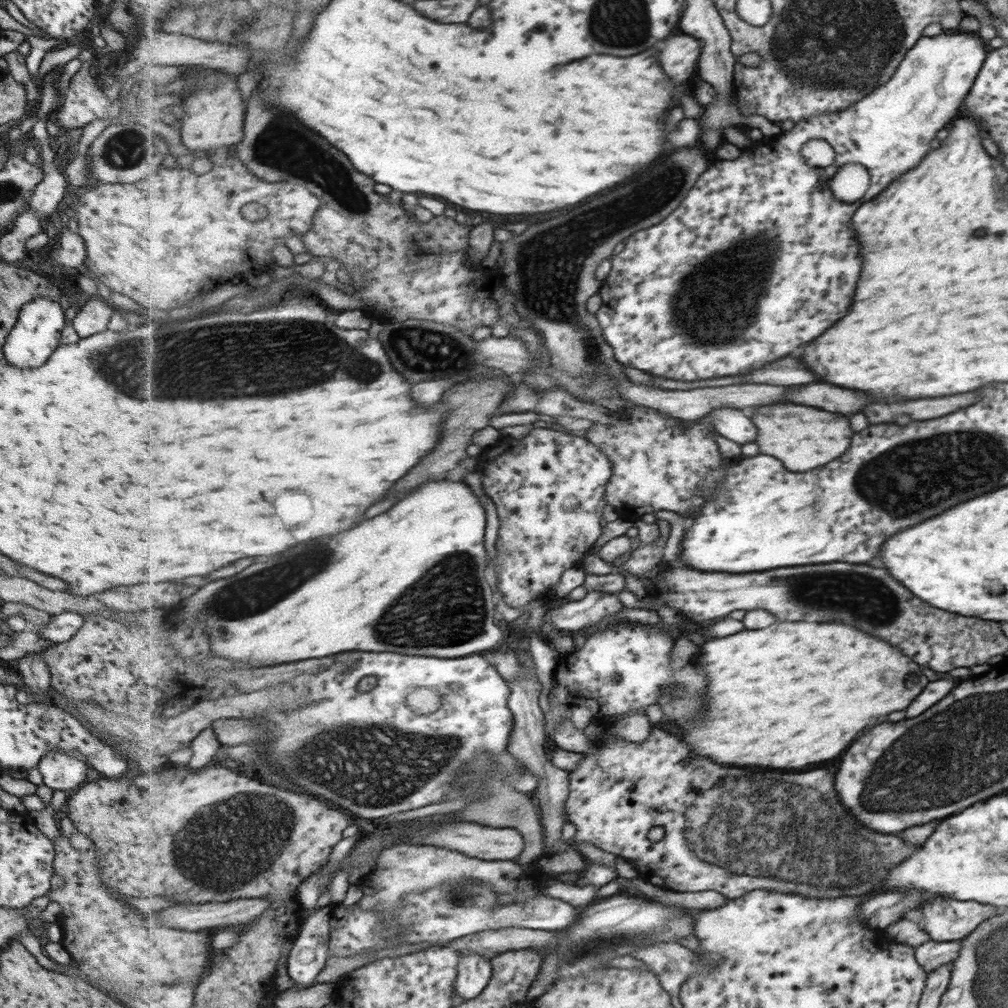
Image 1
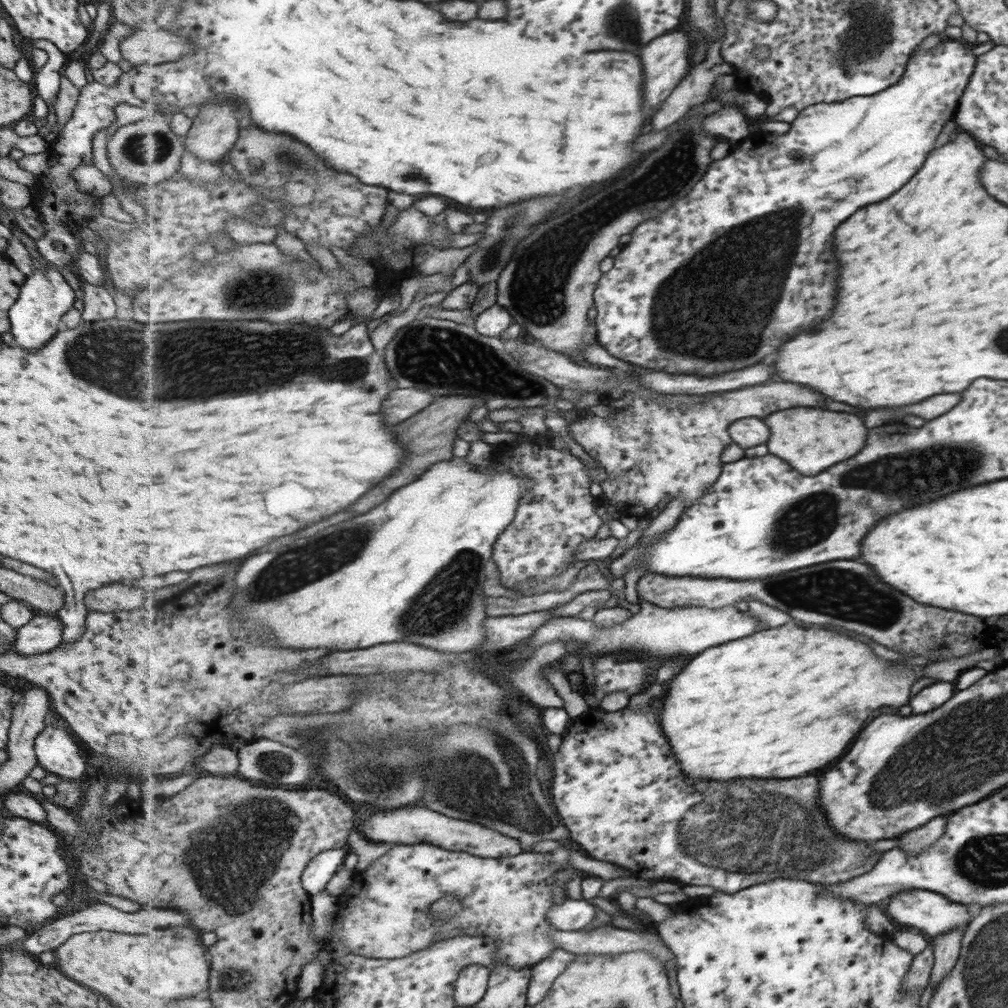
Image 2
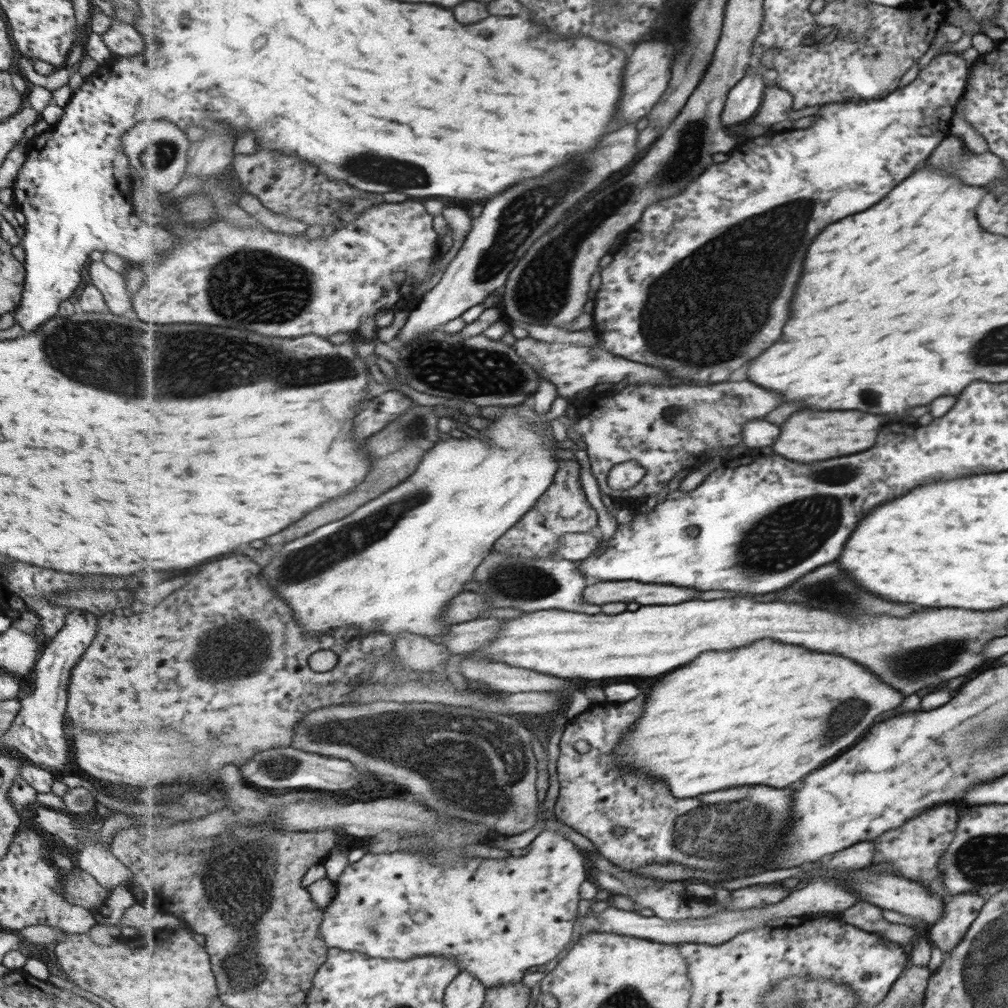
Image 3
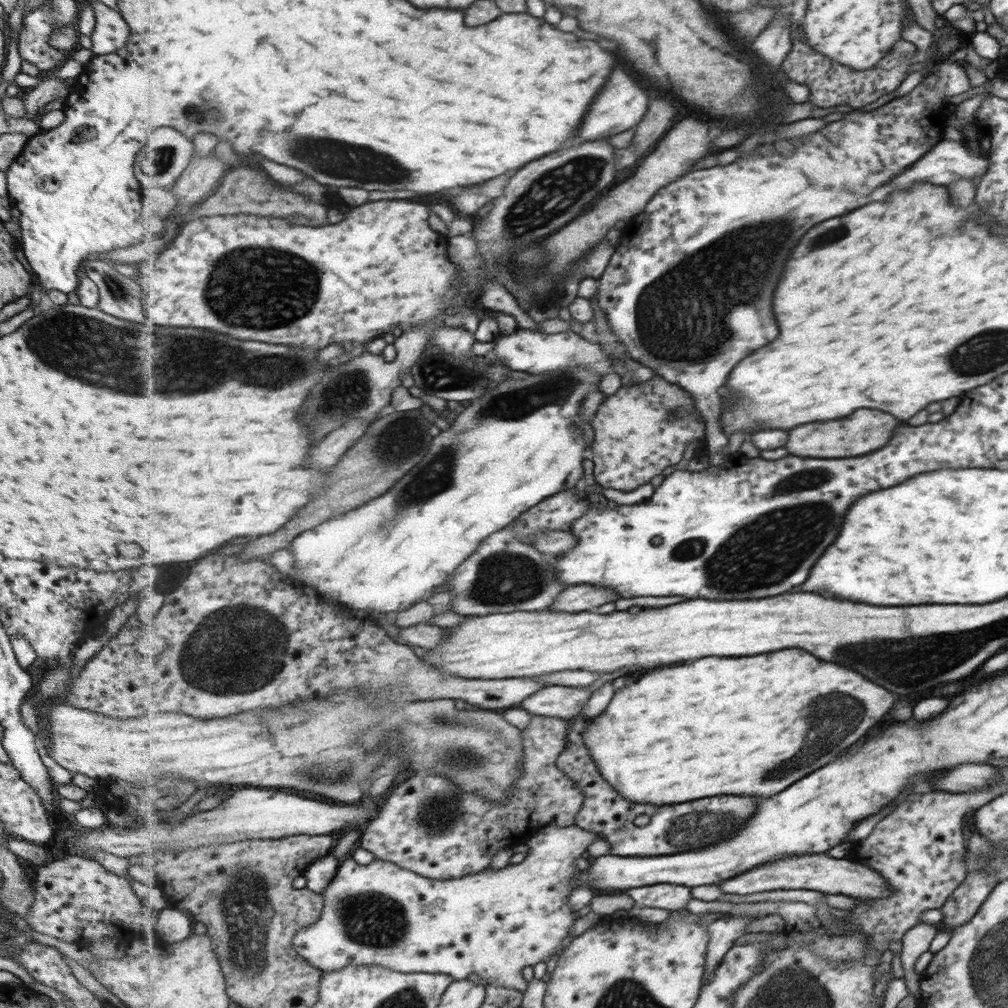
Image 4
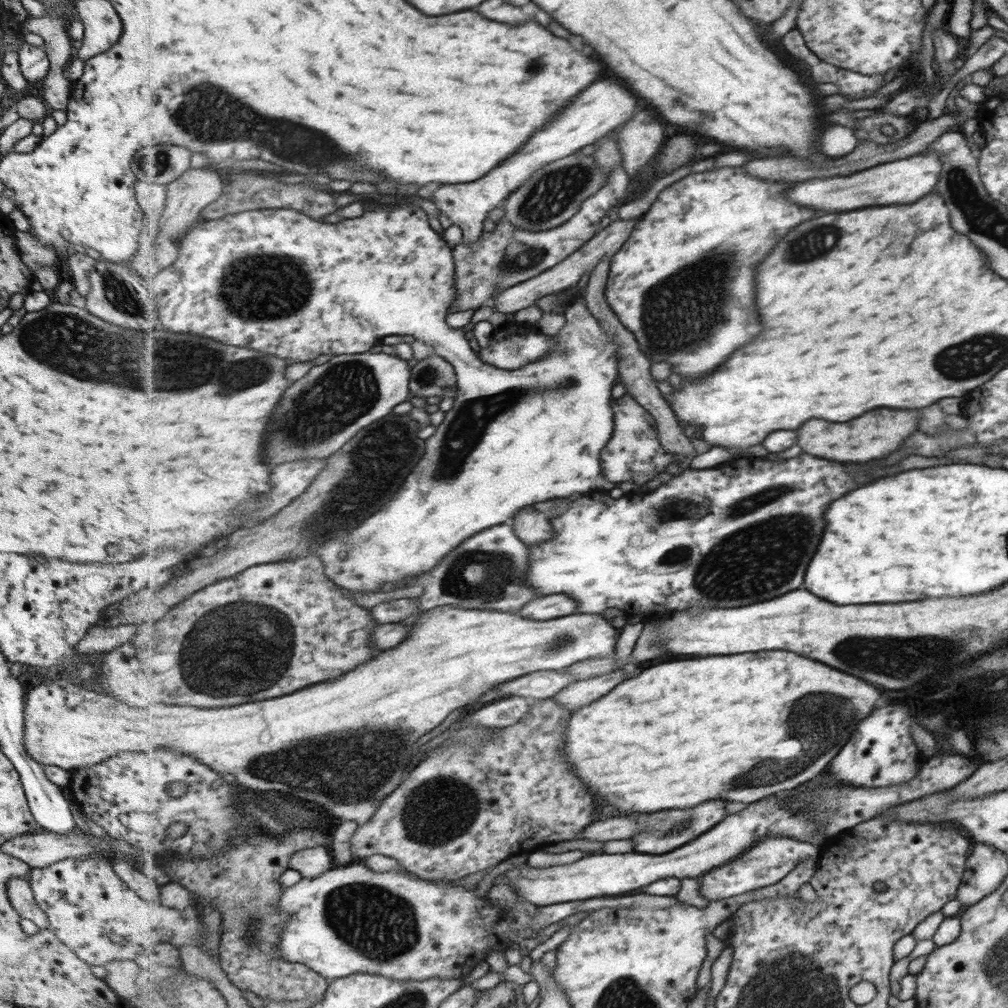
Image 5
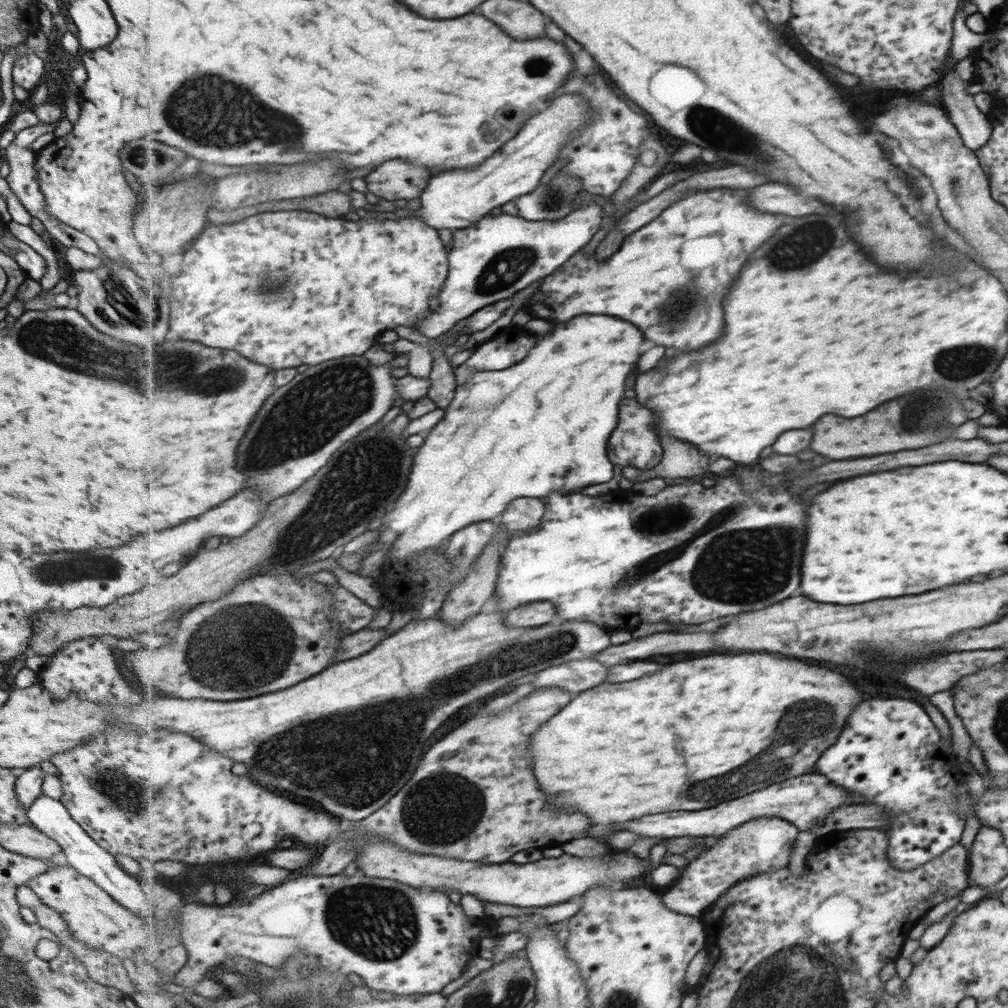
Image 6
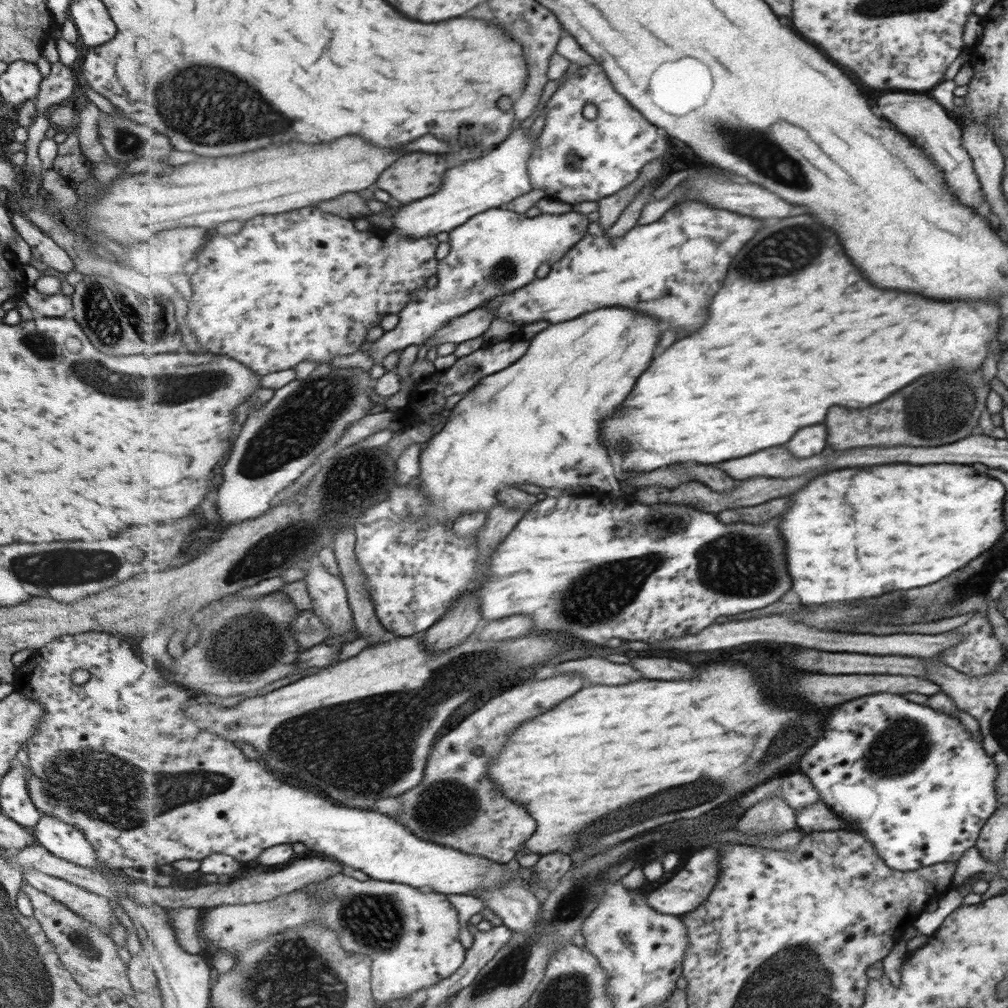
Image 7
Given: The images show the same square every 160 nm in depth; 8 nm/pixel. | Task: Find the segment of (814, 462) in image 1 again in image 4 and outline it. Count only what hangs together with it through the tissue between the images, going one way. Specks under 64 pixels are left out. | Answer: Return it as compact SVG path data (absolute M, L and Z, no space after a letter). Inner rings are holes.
M858 410L858 414L850 414L850 418L842 418L838 422L810 422L806 426L798 426L798 430L790 432L790 446L786 446L796 456L806 458L848 458L862 456L872 450L888 444L890 432L896 428L898 420L880 410Z

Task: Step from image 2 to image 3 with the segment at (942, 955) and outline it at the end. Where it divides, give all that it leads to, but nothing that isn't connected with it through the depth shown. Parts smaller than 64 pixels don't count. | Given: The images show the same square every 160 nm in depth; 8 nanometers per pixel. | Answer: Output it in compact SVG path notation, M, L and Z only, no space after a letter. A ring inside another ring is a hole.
M973 892L949 895L946 898L945 910L942 916L937 920L936 925L932 925L929 928L928 940L932 943L932 946L939 948L943 954L951 952L953 948L956 948L965 937L965 934L969 932L982 908L984 908L985 901L981 895L974 894Z

